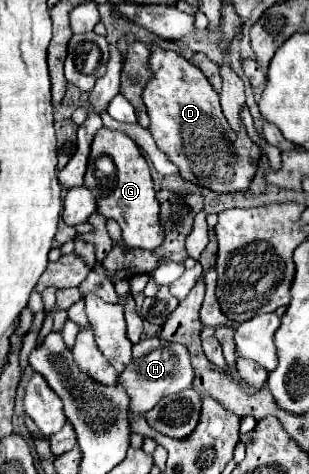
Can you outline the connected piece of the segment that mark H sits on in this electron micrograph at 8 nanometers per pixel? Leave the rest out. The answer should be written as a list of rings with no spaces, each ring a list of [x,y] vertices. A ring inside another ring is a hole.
[[[149,338],[141,340],[133,346],[133,360],[131,364],[119,374],[117,380],[127,396],[129,396],[129,412],[133,414],[145,414],[149,408],[161,400],[161,396],[167,396],[169,392],[181,392],[185,388],[191,388],[193,382],[193,368],[189,362],[189,352],[185,350],[183,344],[167,342],[161,338]]]

